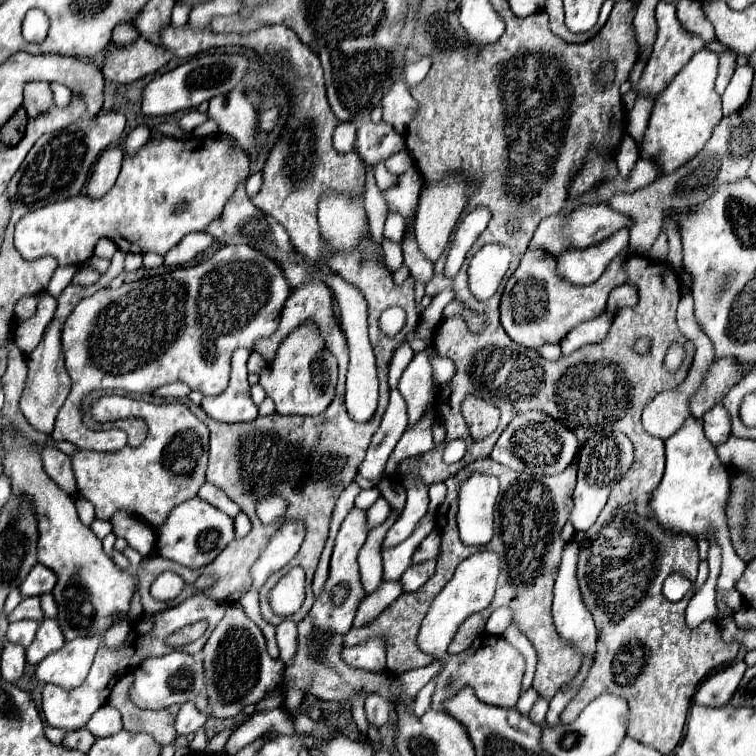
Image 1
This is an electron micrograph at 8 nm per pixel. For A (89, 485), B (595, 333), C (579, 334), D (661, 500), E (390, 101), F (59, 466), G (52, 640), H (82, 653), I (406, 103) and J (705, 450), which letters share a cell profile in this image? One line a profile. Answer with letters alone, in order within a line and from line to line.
A
B C
D J
E I
F
G
H

